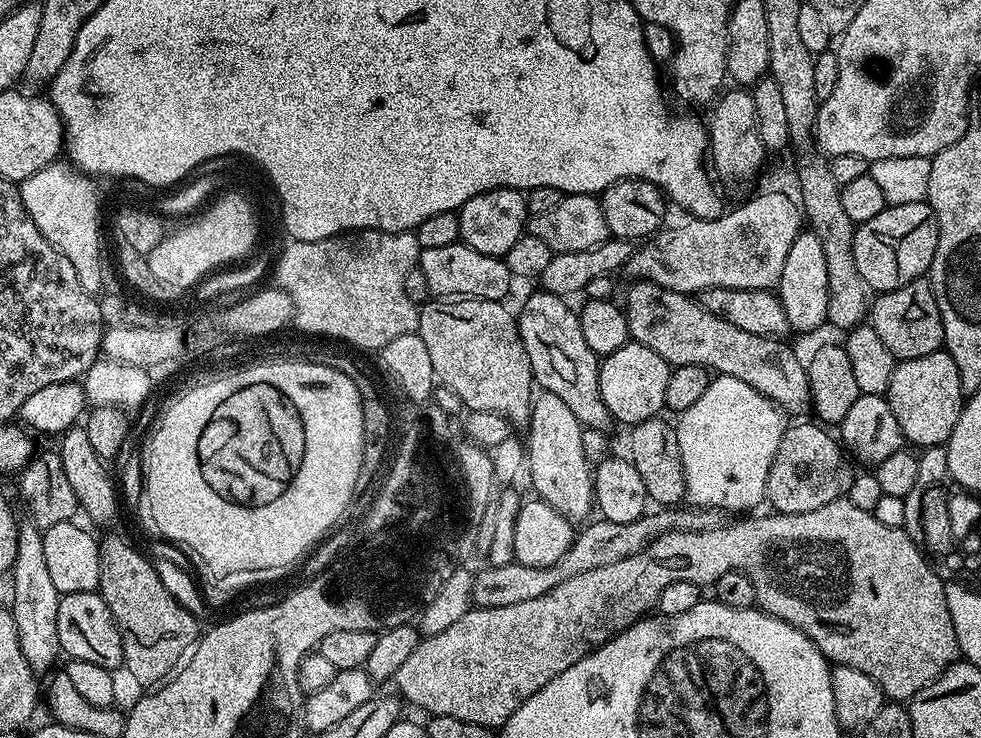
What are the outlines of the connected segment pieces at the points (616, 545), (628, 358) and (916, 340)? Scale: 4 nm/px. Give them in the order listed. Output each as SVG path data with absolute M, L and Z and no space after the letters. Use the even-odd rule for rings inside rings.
M664 506L659 510L649 511L634 522L593 519L581 527L585 527L581 532L579 529L573 535L572 547L566 550L566 554L562 554L562 558L558 558L558 562L550 562L550 566L539 568L515 562L497 568L484 566L480 573L477 571L472 577L471 603L478 608L497 608L510 606L514 602L530 602L530 598L542 598L542 594L546 594L554 586L560 586L562 582L566 582L566 578L575 578L577 574L586 574L586 570L598 570L598 566L610 566L610 562L630 558L641 552L654 538L667 532L701 532L719 528L722 523L720 516L721 513L714 508Z
M635 342L622 345L614 354L600 360L600 389L602 402L606 402L606 410L610 410L613 421L620 420L625 426L641 424L651 416L660 416L665 411L666 382L670 382L672 368L662 358L662 354L654 354L650 346L642 346Z
M927 279L906 282L906 286L898 286L898 290L879 293L870 304L870 323L897 361L922 358L943 349L942 314Z

